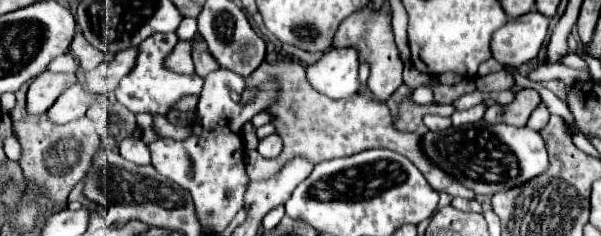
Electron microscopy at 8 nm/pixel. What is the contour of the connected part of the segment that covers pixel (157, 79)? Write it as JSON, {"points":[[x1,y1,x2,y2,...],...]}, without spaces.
{"points":[[153,33,149,39,145,39,139,45,137,61,135,67,121,79,119,87,115,89,115,97,121,105,125,105,133,113,153,113,153,111,169,111,169,105,177,101,183,95,191,93,201,93,203,79,195,73,191,75,181,75,175,71,169,71,165,67,165,59,173,51,177,44,177,35,175,33]]}

